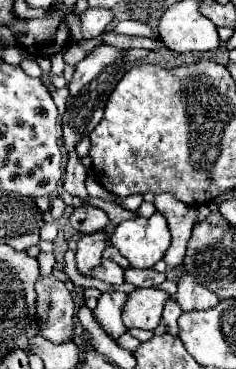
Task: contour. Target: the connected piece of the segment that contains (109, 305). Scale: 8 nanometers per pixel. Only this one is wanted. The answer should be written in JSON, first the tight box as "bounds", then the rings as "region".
{"bounds":[93,293,127,339],"region":[[[103,293],[97,301],[97,307],[93,309],[95,319],[101,323],[101,327],[107,331],[111,339],[119,339],[123,333],[127,333],[127,327],[123,327],[121,311],[127,301],[125,293]]]}

